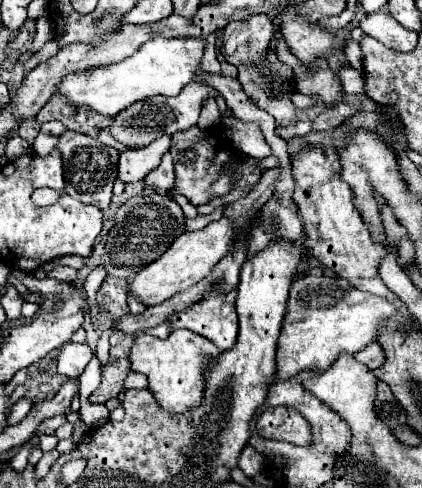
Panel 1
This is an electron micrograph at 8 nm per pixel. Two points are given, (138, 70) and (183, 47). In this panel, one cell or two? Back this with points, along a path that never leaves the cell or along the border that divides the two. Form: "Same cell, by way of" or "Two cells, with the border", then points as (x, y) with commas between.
Same cell, by way of (163, 67)

